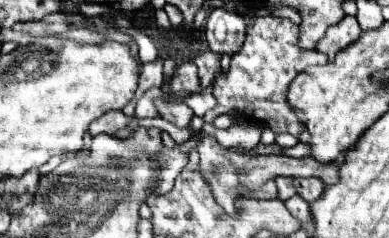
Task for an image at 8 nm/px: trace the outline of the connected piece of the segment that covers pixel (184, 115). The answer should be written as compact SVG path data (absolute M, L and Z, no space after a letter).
M154 99L154 105L162 119L166 119L178 127L188 127L190 119L194 117L194 111L184 103L164 103L160 99Z

